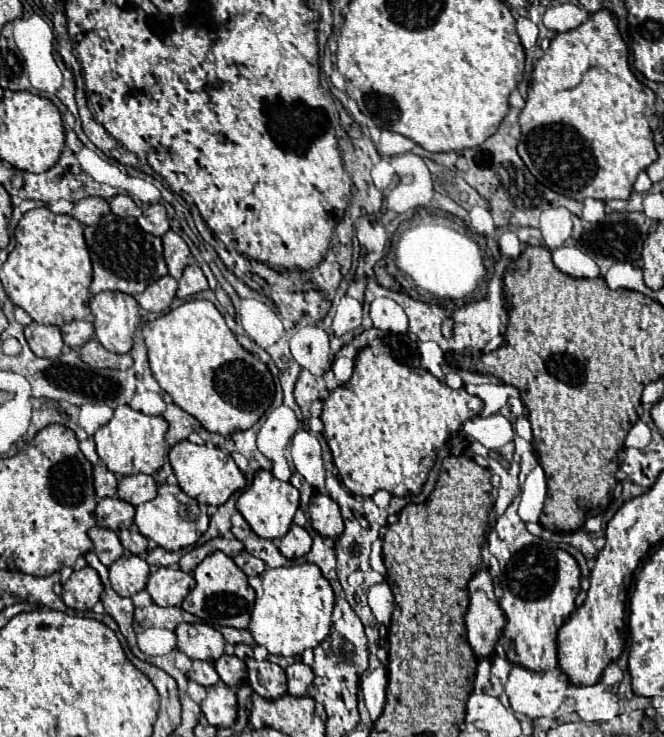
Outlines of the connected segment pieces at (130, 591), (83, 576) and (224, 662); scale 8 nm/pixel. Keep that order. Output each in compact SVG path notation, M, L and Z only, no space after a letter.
M124 552L112 566L110 566L110 584L120 596L134 596L136 592L146 588L150 576L150 568L146 560Z
M90 566L82 570L74 570L62 588L64 588L62 590L64 604L74 610L92 610L102 594L100 576Z
M224 654L224 656L220 656L220 658L216 660L214 668L216 668L218 676L220 676L232 690L238 690L238 688L244 684L244 680L246 680L246 664L244 664L244 660L240 660L238 656L228 656L228 654Z

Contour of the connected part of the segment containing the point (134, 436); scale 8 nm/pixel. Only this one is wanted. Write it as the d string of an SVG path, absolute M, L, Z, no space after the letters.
M118 406L108 424L104 424L96 434L96 450L100 460L108 466L110 472L120 476L130 474L154 474L160 470L168 458L168 444L164 440L168 422L162 416L146 416L132 410L130 406Z

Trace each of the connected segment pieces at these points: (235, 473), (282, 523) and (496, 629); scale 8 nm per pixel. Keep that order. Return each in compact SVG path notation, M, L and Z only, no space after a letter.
M182 440L172 446L170 450L170 464L172 470L178 478L180 488L196 498L202 504L212 504L212 506L222 506L236 490L242 490L246 486L246 478L240 472L240 468L234 464L232 456L228 452L222 452L216 446L208 444L192 444L188 440Z
M258 470L254 476L254 482L250 488L242 490L242 494L236 500L238 512L246 518L250 528L260 536L260 538L282 538L294 518L294 512L298 510L300 504L300 494L290 482L280 482L278 478L272 476L268 470Z
M480 570L468 584L470 606L466 612L466 636L478 658L492 658L494 646L506 624L506 614L494 596L494 584L488 570Z

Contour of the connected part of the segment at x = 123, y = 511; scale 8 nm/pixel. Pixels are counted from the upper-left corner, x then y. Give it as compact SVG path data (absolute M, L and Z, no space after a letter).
M102 498L96 506L96 516L98 516L98 524L102 528L108 528L108 530L124 530L124 528L130 528L132 522L134 522L134 514L136 514L136 508L120 498Z

